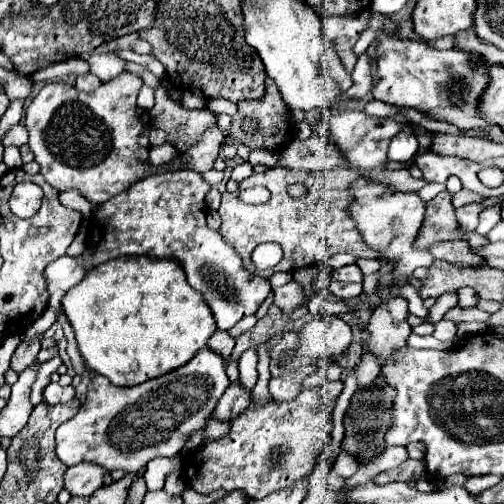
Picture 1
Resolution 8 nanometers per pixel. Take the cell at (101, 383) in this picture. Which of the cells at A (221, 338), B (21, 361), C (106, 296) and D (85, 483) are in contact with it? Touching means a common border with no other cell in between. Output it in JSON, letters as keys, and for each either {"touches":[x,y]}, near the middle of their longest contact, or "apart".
{"A":{"touches":[217,353]},"B":"apart","C":{"touches":[148,379]},"D":{"touches":[91,463]}}

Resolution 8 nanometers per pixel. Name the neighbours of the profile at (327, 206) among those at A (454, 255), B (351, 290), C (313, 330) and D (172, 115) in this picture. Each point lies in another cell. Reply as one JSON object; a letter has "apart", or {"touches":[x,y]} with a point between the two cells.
{"A":"apart","B":"apart","C":"apart","D":"apart"}

